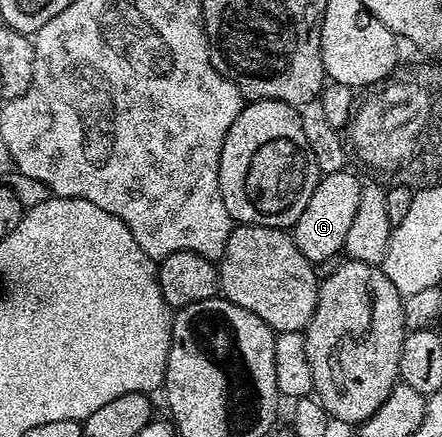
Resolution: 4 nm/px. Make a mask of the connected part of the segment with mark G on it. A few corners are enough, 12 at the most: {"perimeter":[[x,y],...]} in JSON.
{"perimeter":[[318,179],[291,229],[315,266],[344,249],[362,181]]}

